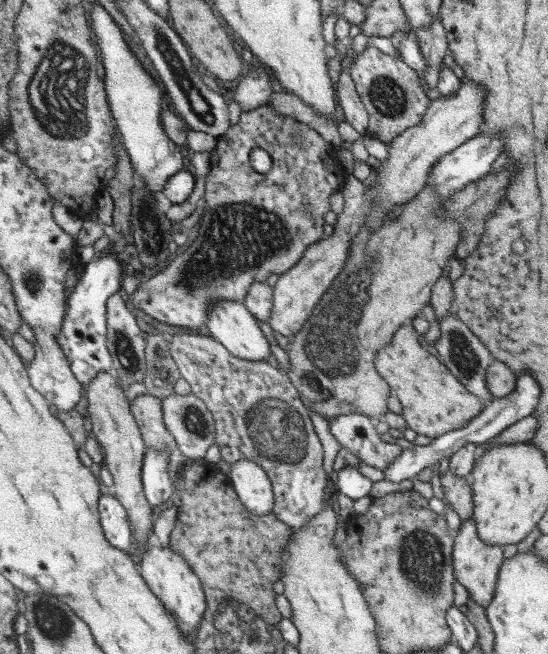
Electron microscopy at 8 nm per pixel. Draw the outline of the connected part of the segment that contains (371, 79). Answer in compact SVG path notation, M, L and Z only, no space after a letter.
M368 45L354 60L351 76L369 113L368 135L371 137L389 145L409 128L423 122L432 100L419 82L422 75L404 62L399 53L397 56L390 55Z

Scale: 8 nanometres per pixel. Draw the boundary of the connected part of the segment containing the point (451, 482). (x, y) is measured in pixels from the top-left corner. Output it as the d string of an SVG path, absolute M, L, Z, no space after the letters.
M449 468L441 479L445 503L455 510L463 521L468 521L473 518L475 509L471 481L470 478L455 478L453 474L453 469Z

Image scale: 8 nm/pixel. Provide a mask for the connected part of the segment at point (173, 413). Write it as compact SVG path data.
M172 393L162 399L166 427L175 437L179 455L203 459L216 444L216 419L201 397Z

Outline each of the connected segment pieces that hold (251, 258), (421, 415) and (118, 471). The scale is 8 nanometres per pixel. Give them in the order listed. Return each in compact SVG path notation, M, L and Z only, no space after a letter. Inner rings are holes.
M263 105L255 110L245 111L241 115L239 122L234 124L222 138L218 139L217 144L213 149L211 172L209 172L207 178L205 178L205 198L208 208L205 210L202 219L198 221L198 234L196 235L196 238L189 244L188 249L181 255L175 257L167 267L159 271L157 274L150 273L138 289L131 295L131 302L135 304L136 308L139 308L141 311L160 322L173 326L198 329L199 326L203 326L203 324L206 324L207 326L208 310L212 307L213 303L224 300L234 300L244 303L253 284L261 282L267 283L267 278L269 278L271 274L280 276L291 271L292 268L304 258L305 251L307 251L312 244L325 238L325 214L332 211L332 196L342 190L349 177L345 174L345 168L343 168L343 164L341 164L341 160L337 158L335 152L336 150L325 142L325 138L323 138L317 130L309 128L307 124L298 122L295 118L279 114L277 110L273 110L269 105ZM254 148L262 148L271 154L272 159L274 160L271 170L262 173L253 166L253 163L251 163L250 160Z
M410 323L397 330L391 344L377 352L377 372L385 376L401 406L408 428L418 434L437 438L442 434L457 430L471 422L484 410L484 403L475 396L467 385L455 376L448 365L439 359L433 349L419 340L417 329Z
M100 372L95 379L86 386L89 402L90 427L92 435L97 438L104 451L104 463L113 479L114 496L127 508L131 526L134 528L133 544L139 554L149 552L150 534L154 530L154 513L149 506L144 488L144 454L147 446L141 427L133 414L132 405L127 402L125 389L113 372Z

